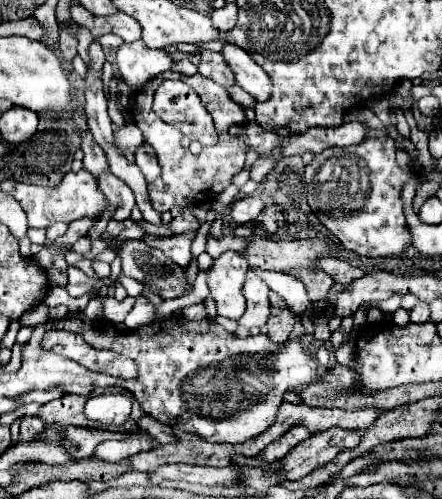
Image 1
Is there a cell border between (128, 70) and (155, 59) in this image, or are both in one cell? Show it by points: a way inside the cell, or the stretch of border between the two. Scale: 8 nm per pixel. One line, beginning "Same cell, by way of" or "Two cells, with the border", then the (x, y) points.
Same cell, by way of (139, 64)

